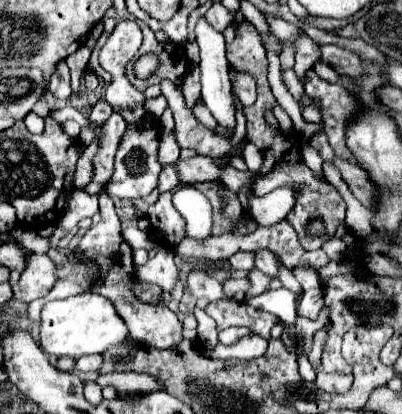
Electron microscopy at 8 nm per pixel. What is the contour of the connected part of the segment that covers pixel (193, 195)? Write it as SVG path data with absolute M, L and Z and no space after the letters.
M194 187L178 189L172 195L172 203L186 221L188 239L204 241L212 237L212 205L202 191Z

